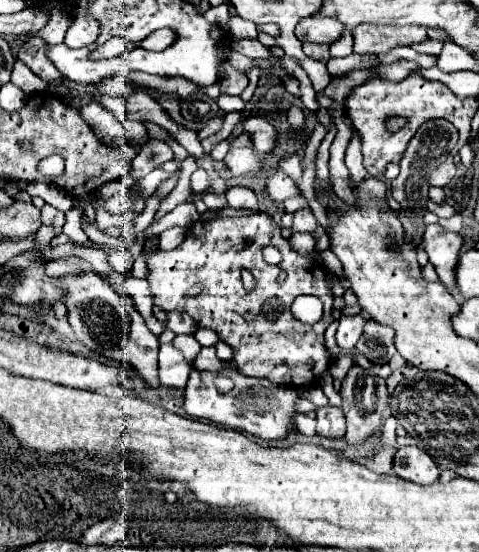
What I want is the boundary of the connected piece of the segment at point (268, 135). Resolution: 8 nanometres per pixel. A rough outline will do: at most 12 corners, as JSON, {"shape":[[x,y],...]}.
{"shape":[[263,116],[245,118],[257,150],[269,152],[277,132]]}

